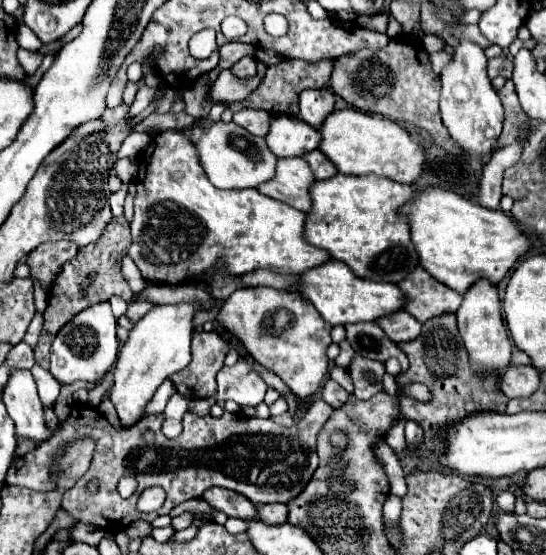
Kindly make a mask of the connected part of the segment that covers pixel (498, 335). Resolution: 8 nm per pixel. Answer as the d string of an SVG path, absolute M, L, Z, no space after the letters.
M479 278L463 294L463 304L457 310L457 322L459 322L459 334L469 352L473 370L477 370L477 372L485 372L485 370L493 370L493 368L503 370L511 362L513 344L509 342L505 322L501 316L501 302L497 296L497 286L493 286L489 280Z

